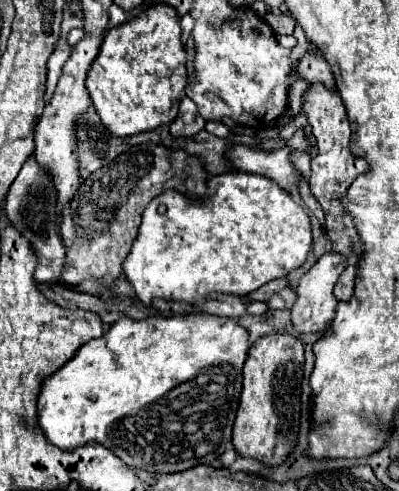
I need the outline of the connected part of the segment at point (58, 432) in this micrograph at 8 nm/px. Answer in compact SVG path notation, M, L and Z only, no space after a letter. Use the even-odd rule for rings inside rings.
M176 315L176 317L150 317L144 321L134 321L134 319L120 319L116 321L102 337L92 339L88 343L84 343L76 355L62 365L52 377L46 377L40 385L40 393L38 393L38 417L36 417L36 425L40 427L40 431L48 437L48 441L64 451L70 449L78 449L90 443L100 443L106 449L110 449L116 457L120 457L128 467L132 469L144 469L148 473L176 473L176 471L184 471L196 465L210 465L214 463L230 445L232 441L232 425L234 425L234 417L236 417L236 409L238 409L238 397L240 397L240 389L242 389L242 367L246 361L246 353L250 349L250 341L248 341L248 331L238 325L232 319L226 317L208 317L208 315Z

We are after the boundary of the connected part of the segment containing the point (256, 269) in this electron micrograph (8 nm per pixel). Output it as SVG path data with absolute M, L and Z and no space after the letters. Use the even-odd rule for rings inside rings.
M235 171L213 176L207 184L207 192L202 199L190 199L176 189L168 189L162 197L154 197L146 207L146 213L142 213L138 237L122 265L122 271L144 305L152 305L154 299L196 305L206 303L212 293L248 295L272 279L286 277L306 261L312 247L310 217L292 199L292 195L274 185L272 179Z

